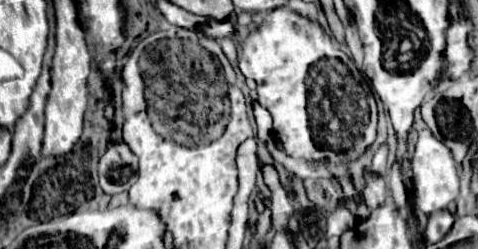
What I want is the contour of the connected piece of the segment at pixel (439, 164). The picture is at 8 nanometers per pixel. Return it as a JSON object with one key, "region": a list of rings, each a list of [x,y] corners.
{"region":[[[429,129],[419,133],[417,147],[413,153],[413,187],[415,187],[415,207],[421,209],[425,215],[431,215],[433,209],[445,209],[451,201],[457,199],[459,195],[459,175],[457,175],[457,165],[451,157],[451,151],[437,141]]]}

